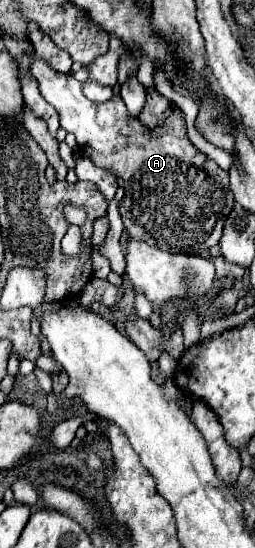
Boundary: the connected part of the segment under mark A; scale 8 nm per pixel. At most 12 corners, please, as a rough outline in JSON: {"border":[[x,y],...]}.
{"border":[[30,73],[96,167],[124,179],[128,241],[202,255],[234,205],[228,173],[170,113],[150,135],[114,95]]}

